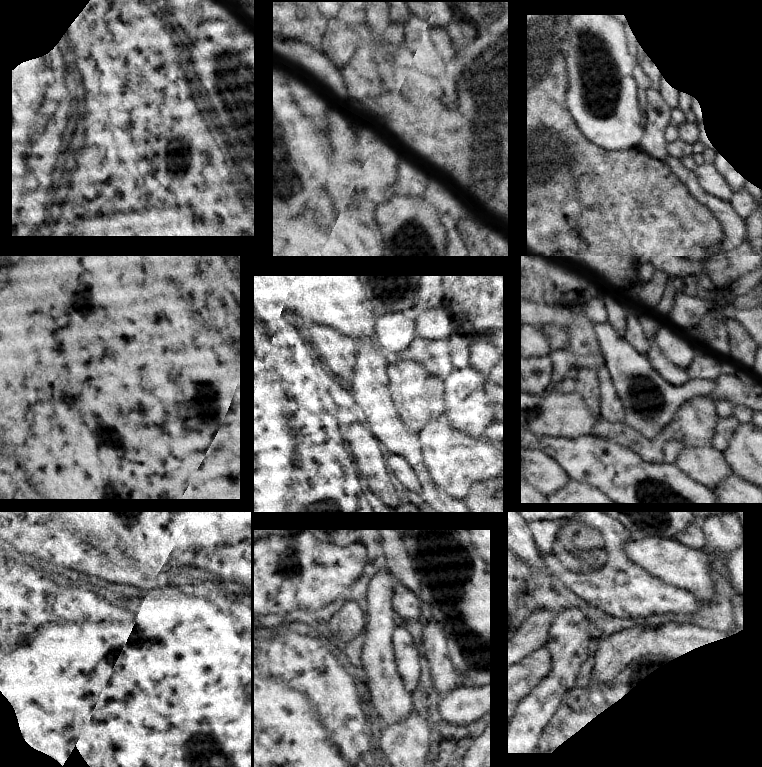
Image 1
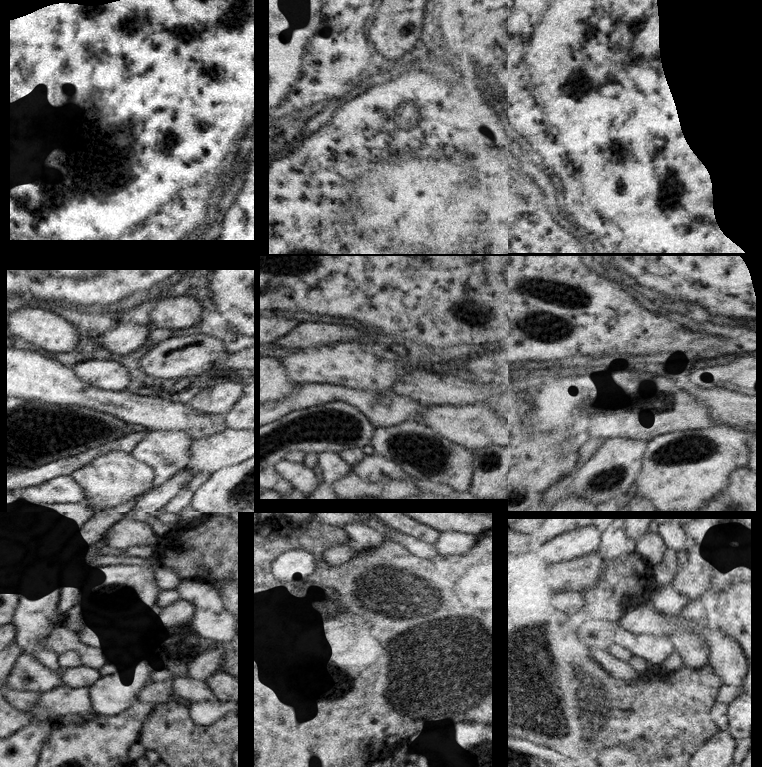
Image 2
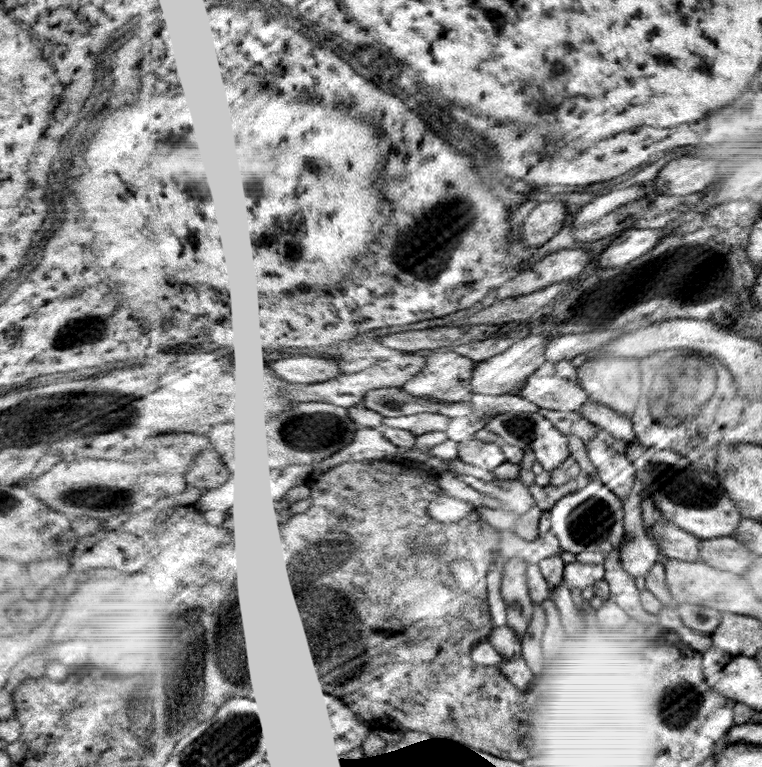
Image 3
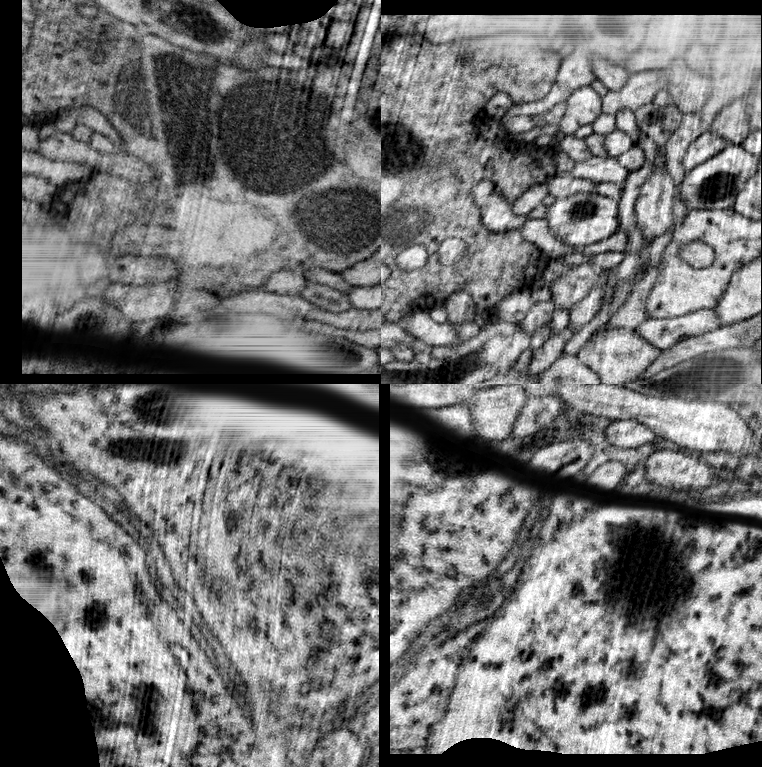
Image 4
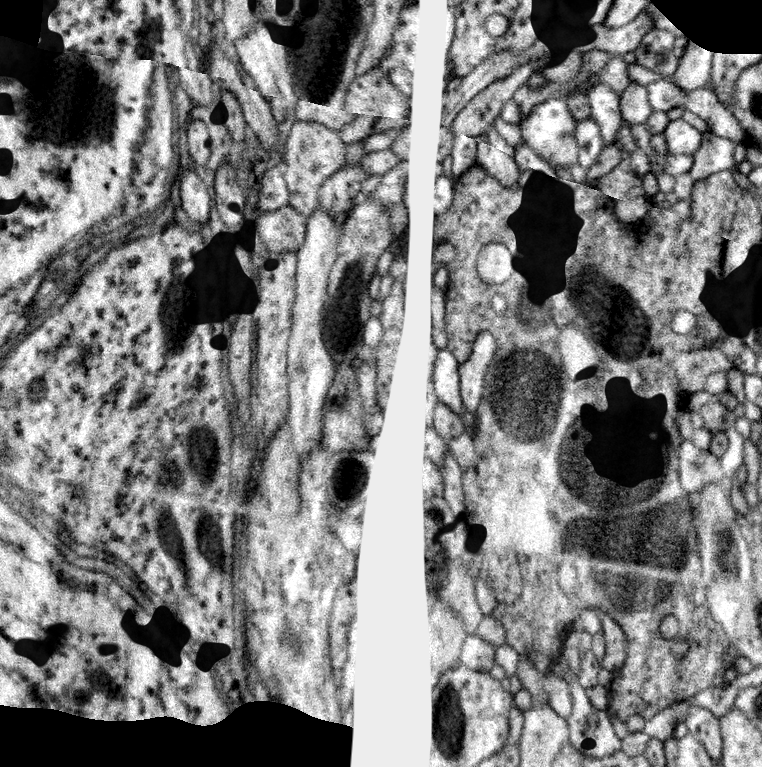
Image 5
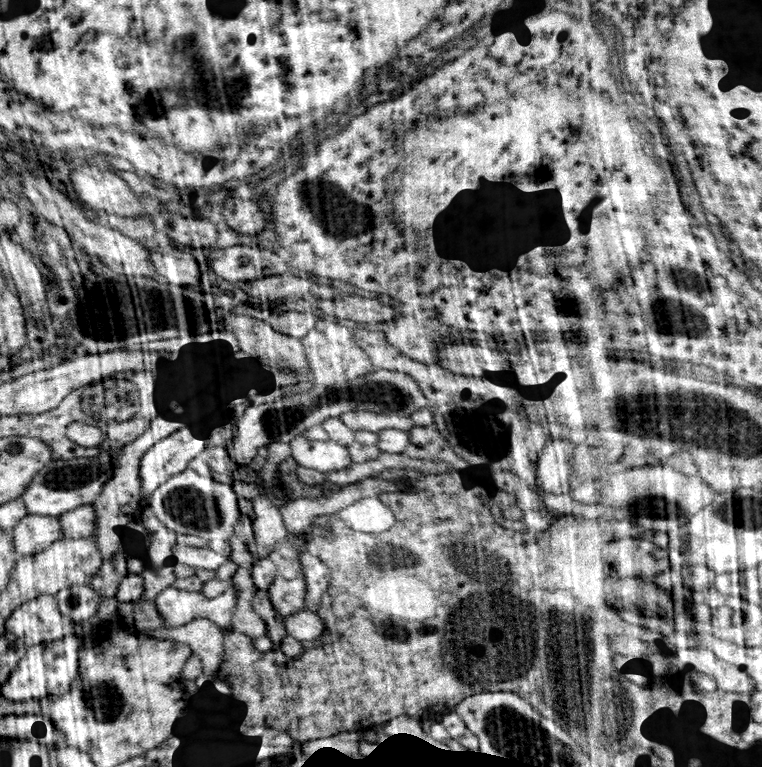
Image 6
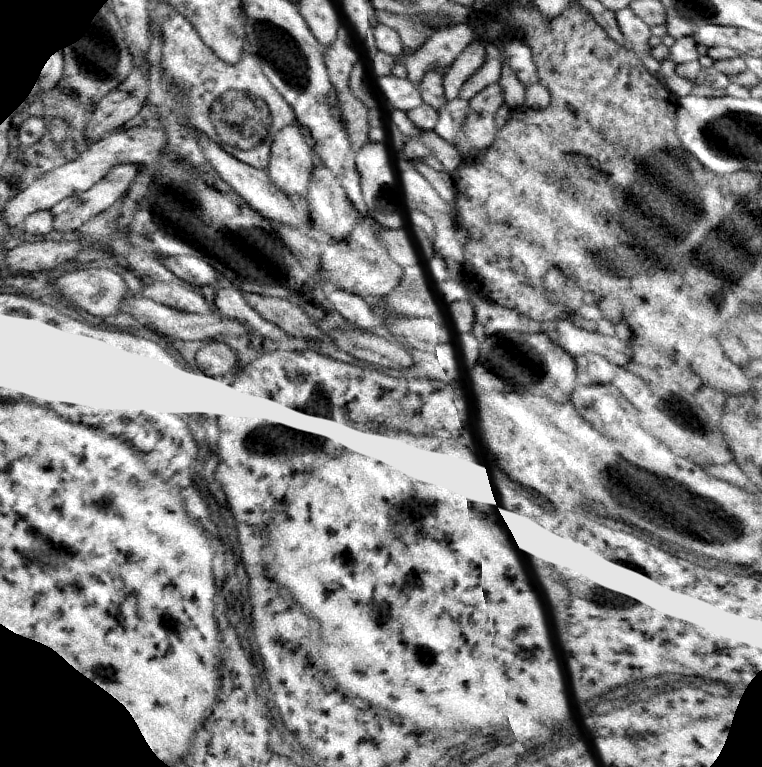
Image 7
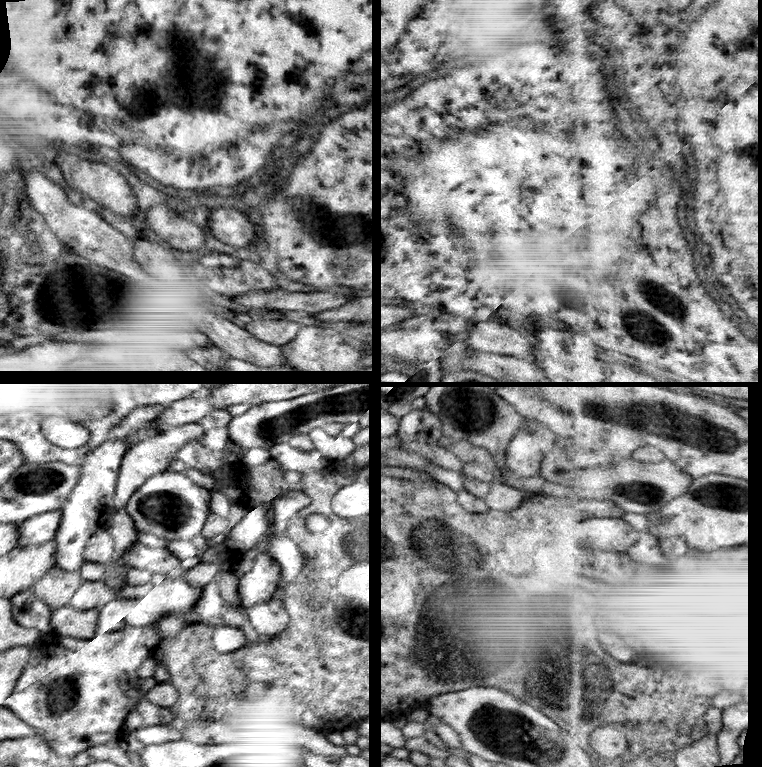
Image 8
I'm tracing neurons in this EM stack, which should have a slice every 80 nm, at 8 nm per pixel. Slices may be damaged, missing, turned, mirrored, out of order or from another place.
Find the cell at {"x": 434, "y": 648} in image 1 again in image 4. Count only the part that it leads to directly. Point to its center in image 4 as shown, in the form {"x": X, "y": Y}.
{"x": 629, "y": 433}

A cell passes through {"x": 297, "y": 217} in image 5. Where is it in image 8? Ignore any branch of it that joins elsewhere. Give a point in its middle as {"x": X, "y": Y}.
{"x": 317, "y": 351}

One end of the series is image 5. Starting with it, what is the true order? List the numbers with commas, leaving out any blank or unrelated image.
5, 4, 2, 8, 6, 3, 7, 1

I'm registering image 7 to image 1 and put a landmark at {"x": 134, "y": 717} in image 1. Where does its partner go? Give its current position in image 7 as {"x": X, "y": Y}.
{"x": 91, "y": 619}

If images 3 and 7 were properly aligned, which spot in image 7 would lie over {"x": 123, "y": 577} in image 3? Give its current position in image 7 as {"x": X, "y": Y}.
{"x": 728, "y": 350}

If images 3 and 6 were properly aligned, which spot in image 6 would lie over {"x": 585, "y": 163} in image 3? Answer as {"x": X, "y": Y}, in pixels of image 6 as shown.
{"x": 187, "y": 161}

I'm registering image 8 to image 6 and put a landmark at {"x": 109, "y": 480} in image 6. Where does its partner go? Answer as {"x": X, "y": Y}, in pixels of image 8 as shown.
{"x": 86, "y": 482}

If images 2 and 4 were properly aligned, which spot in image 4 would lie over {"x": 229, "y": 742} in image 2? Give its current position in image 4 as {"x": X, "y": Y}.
{"x": 479, "y": 72}

